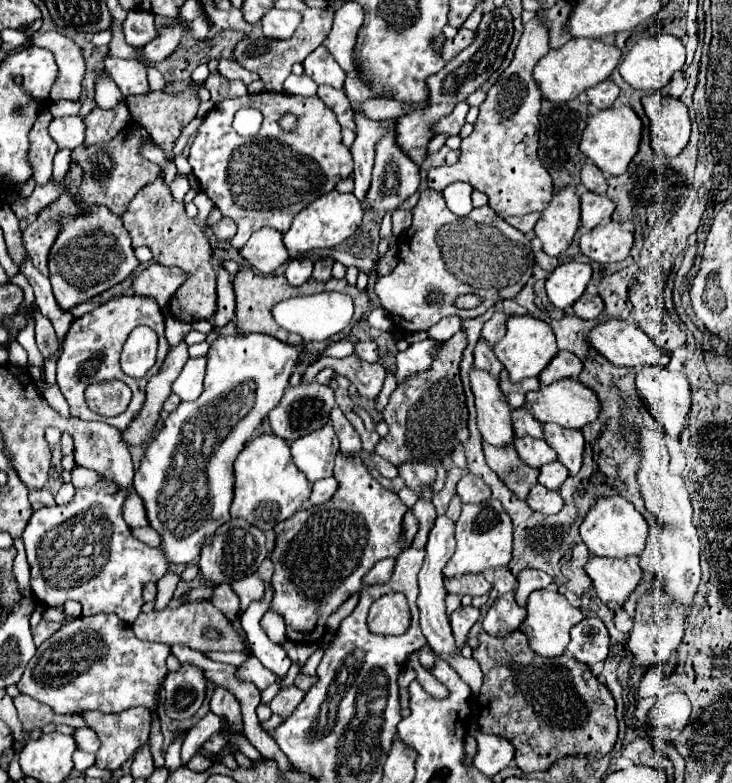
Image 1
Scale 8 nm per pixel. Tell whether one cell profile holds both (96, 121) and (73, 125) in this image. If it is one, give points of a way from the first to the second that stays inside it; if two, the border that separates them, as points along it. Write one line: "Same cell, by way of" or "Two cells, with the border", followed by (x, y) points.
Two cells, with the border (83, 145), (83, 142), (85, 141), (86, 132), (85, 117)

